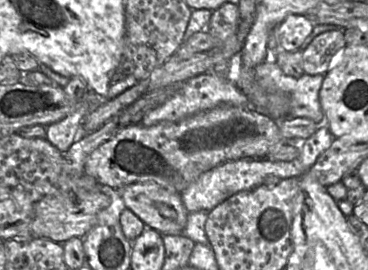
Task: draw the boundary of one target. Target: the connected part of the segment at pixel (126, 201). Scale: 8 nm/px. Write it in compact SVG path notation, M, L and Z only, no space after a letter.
M153 182L129 184L116 190L119 191L124 207L139 217L146 227L162 235L180 235L185 228L189 213L183 204L181 194Z

